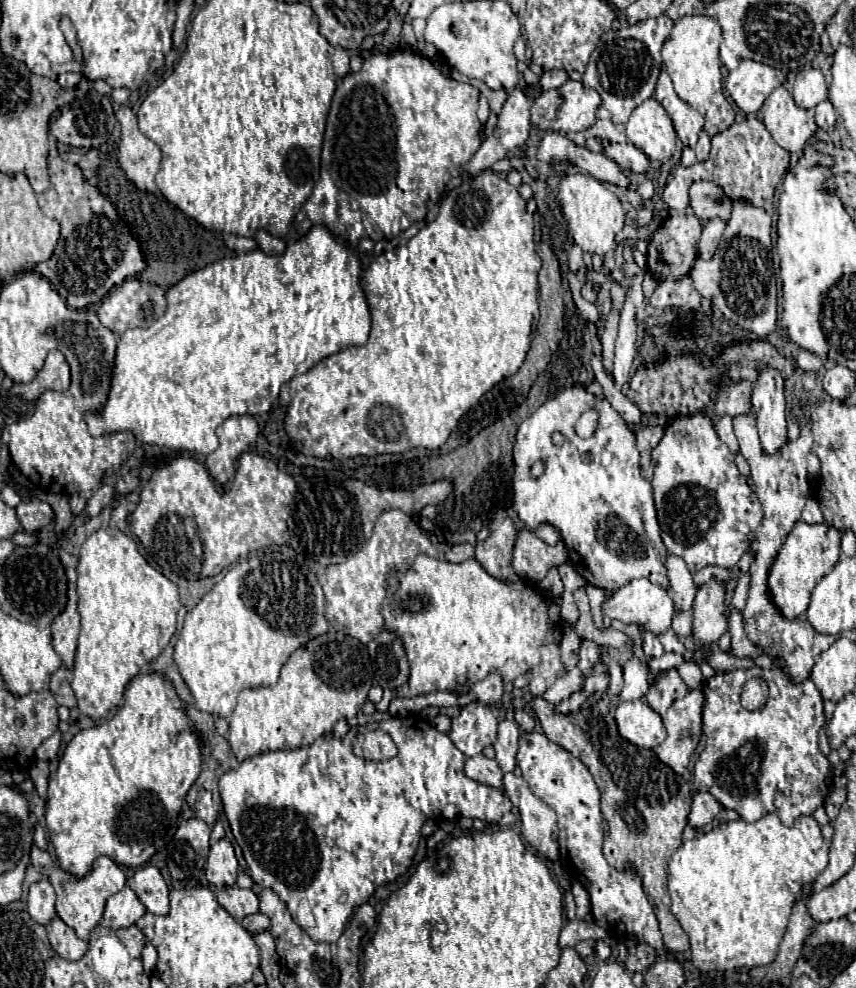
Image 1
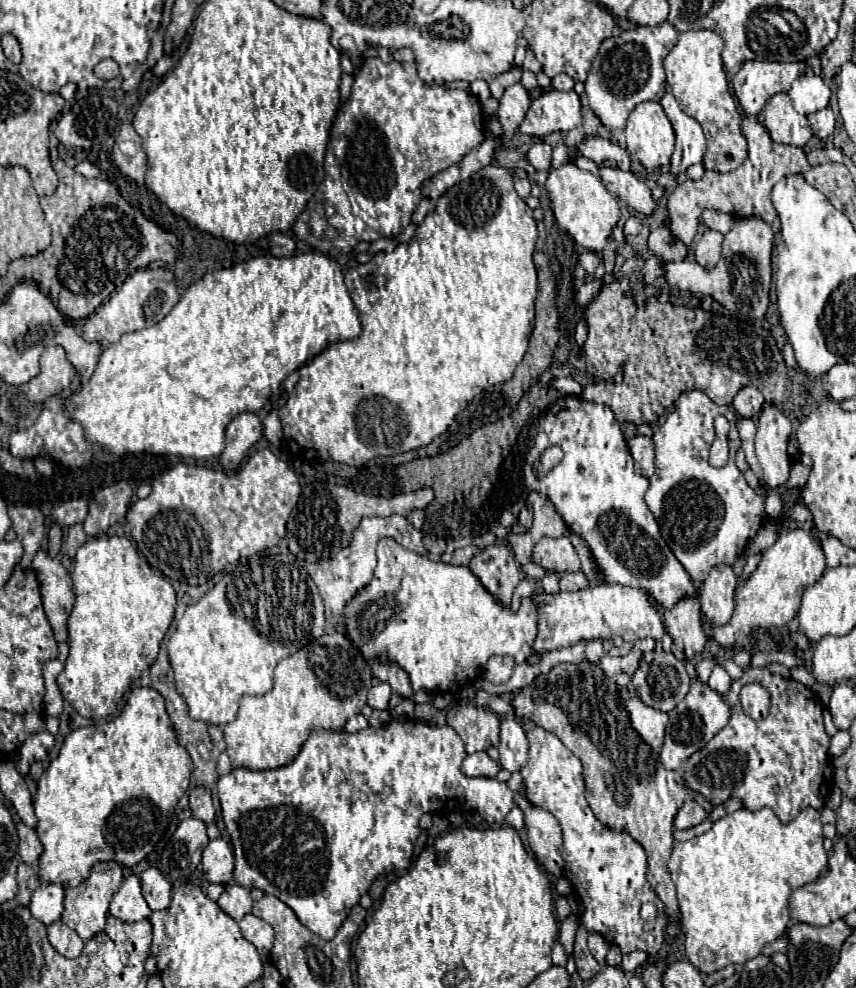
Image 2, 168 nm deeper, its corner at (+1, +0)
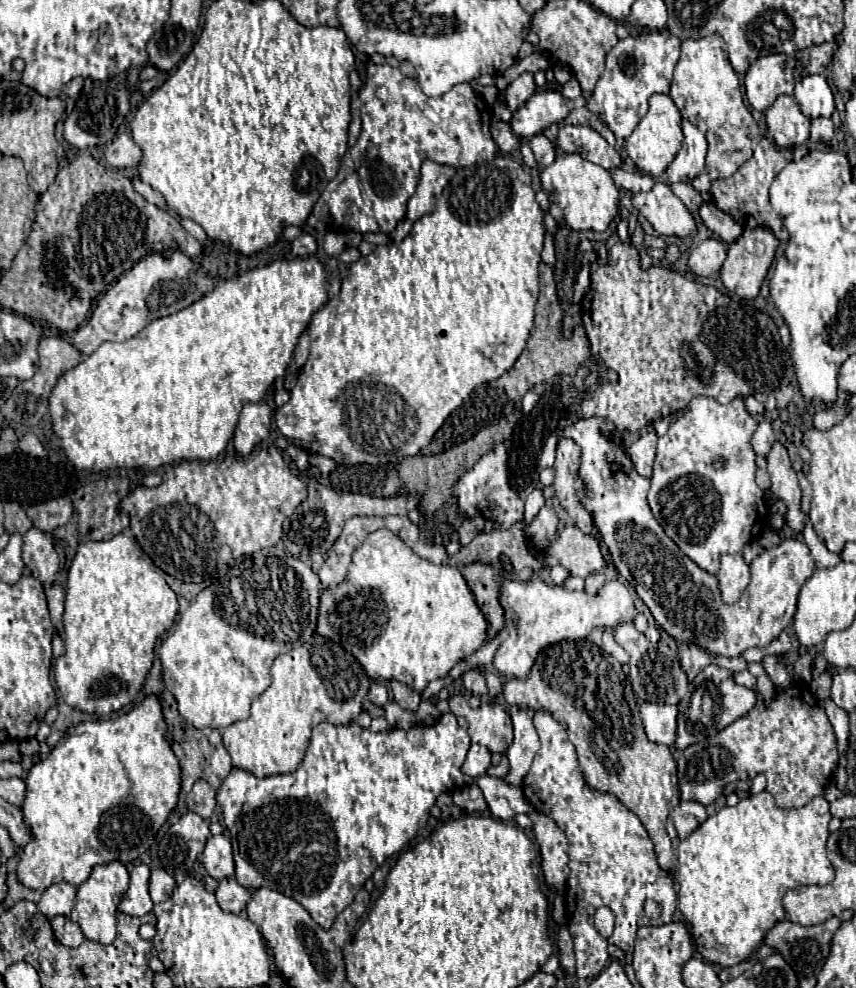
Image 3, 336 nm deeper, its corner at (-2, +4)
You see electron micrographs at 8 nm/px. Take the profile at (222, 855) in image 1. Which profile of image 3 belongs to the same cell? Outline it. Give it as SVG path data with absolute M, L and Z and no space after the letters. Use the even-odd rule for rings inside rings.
M211 836L207 840L207 846L201 854L201 862L211 878L221 880L235 876L235 864L233 864L233 852L231 852L231 840L229 836Z

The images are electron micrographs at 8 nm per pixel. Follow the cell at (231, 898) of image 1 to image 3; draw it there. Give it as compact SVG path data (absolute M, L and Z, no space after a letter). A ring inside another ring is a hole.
M235 878L219 880L219 888L217 888L215 896L217 896L219 906L225 912L231 912L231 914L239 914L249 904L249 900L251 900L249 890L239 886Z

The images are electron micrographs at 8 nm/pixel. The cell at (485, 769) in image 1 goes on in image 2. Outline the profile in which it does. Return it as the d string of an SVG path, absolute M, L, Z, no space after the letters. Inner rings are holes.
M486 752L470 754L462 762L462 772L466 776L488 776L488 778L494 778L498 774L498 770L500 770L500 766Z

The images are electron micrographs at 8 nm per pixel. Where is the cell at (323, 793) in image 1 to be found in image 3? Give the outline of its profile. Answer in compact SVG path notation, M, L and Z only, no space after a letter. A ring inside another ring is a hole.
M447 712L441 716L441 720L433 726L411 726L409 730L389 730L389 732L371 732L371 730L365 730L361 728L359 724L345 724L345 726L333 726L329 722L321 722L313 728L313 736L311 736L311 742L309 742L309 748L307 748L307 754L303 758L303 762L299 764L299 768L295 772L289 772L289 774L275 774L275 776L265 776L265 778L257 778L245 770L239 770L239 768L233 768L229 772L229 776L223 780L221 788L217 790L217 804L221 806L223 810L223 822L225 822L225 828L229 830L229 836L231 836L231 842L233 842L233 856L235 856L235 872L237 872L237 882L245 888L271 888L271 890L277 890L293 900L297 900L309 914L311 918L325 930L331 928L333 920L337 914L341 914L355 898L355 894L363 888L363 884L371 878L371 874L393 854L397 852L405 852L411 844L411 840L415 838L417 830L424 827L427 824L430 817L431 806L435 804L437 796L441 796L443 792L453 792L461 786L471 786L471 784L477 784L483 794L485 794L485 802L491 810L491 814L499 820L511 820L513 816L517 816L519 812L527 812L527 800L523 796L523 790L519 786L511 786L509 782L505 782L503 778L493 778L489 774L483 774L483 776L477 776L477 778L469 778L461 772L461 764L463 764L463 758L469 750L469 736L467 736L467 730L463 730L459 724L457 724L457 718Z

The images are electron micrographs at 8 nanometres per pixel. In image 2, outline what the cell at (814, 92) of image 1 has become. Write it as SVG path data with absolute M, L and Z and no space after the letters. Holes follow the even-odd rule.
M802 74L792 82L790 98L794 102L794 108L798 114L812 114L818 110L824 110L830 102L830 88L824 84L824 80L816 74Z

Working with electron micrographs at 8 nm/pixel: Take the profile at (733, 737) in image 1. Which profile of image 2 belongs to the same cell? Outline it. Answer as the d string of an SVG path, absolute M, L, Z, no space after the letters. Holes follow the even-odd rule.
M748 668L744 670L744 676L740 680L732 682L726 700L732 708L732 718L702 750L692 754L682 764L682 776L686 786L694 792L700 792L712 806L726 802L734 794L736 798L742 800L744 808L748 810L760 810L764 806L772 808L784 824L796 818L798 812L808 806L820 810L834 786L834 768L830 766L830 756L828 756L830 736L824 730L822 706L814 700L812 690L800 682L794 682L792 678L770 674L766 668ZM750 682L762 684L770 694L770 712L762 720L752 720L742 712L740 690L744 684Z

